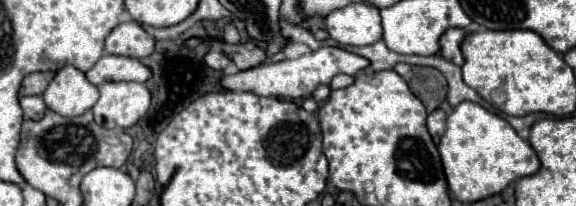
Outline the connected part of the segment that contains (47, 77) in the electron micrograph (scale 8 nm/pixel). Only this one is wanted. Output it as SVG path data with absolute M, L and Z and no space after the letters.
M49 71L47 73L29 73L21 83L19 95L41 95L51 79L53 79L53 73L49 73Z

